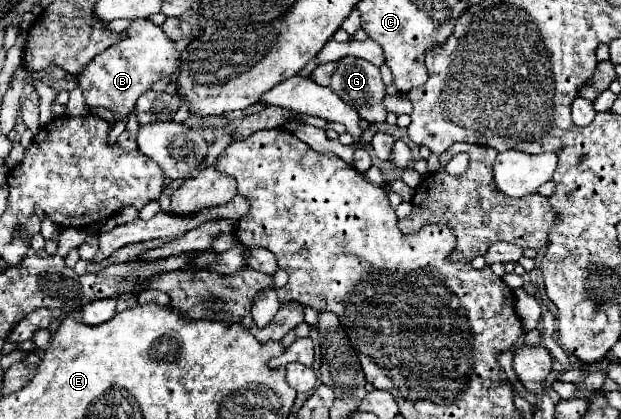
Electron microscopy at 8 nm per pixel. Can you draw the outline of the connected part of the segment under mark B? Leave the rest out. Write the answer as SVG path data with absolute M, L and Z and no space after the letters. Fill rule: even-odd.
M137 18L123 32L121 40L101 54L97 54L81 74L77 74L77 84L83 90L83 98L89 110L105 108L113 112L115 122L125 120L137 102L137 98L149 90L163 76L173 76L179 68L179 54L165 32L151 20Z

